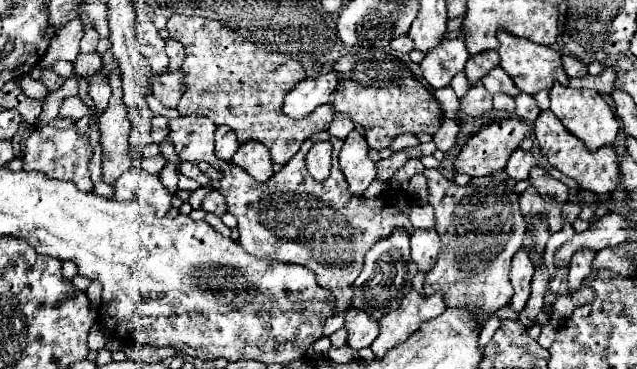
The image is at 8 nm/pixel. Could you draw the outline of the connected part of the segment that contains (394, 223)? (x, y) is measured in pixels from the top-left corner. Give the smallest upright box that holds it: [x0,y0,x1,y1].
[170,118,412,312]

